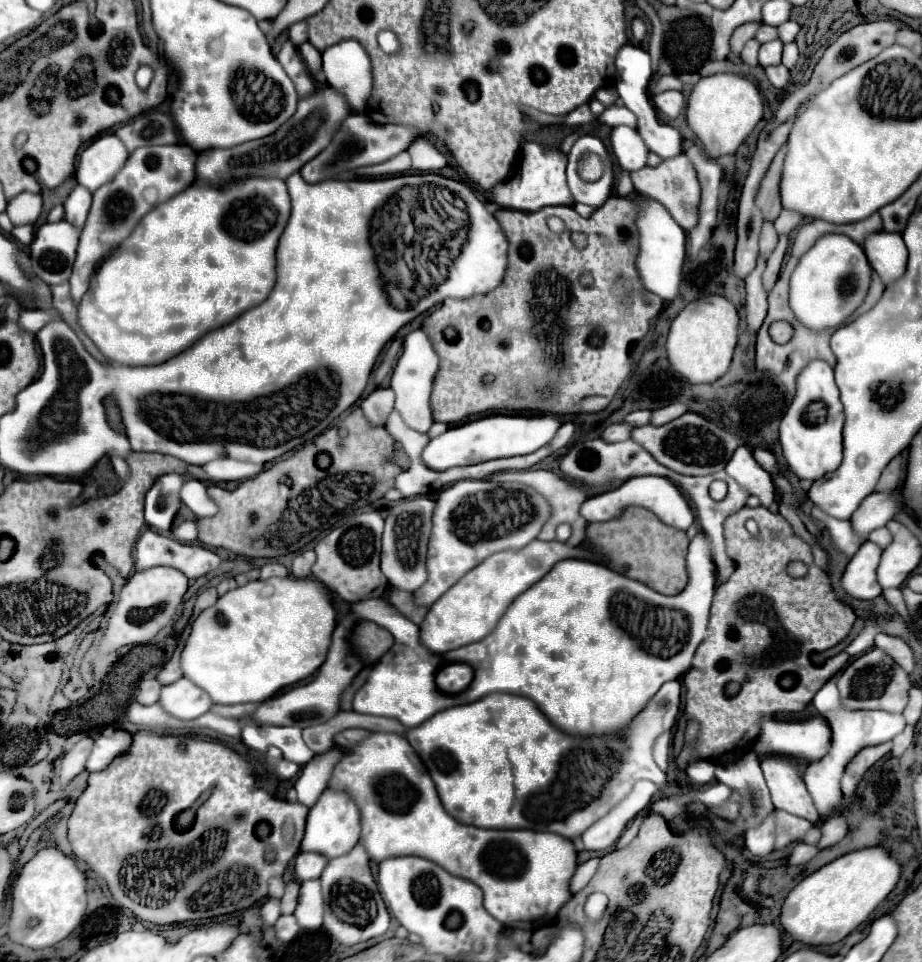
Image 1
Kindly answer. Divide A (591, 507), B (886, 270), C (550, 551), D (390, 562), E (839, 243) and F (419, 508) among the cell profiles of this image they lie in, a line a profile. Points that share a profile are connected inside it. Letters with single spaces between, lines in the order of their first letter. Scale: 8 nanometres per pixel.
A
B
C
D F
E

